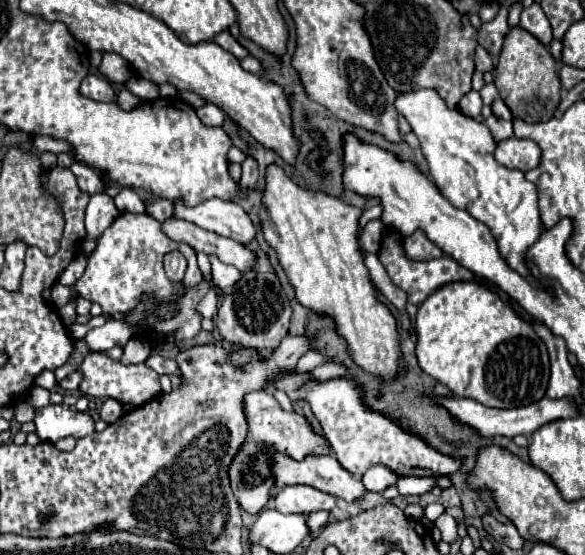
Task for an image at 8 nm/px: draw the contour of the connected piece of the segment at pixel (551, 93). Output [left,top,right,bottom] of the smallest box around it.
[494,26,562,122]

